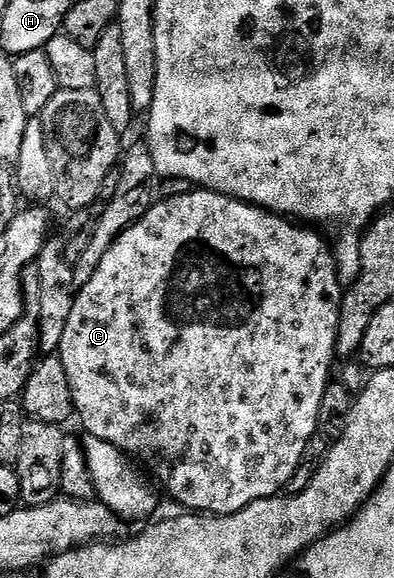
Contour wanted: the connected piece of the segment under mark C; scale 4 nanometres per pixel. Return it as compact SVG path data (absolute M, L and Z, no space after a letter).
M204 188L159 200L108 247L88 283L77 290L64 335L58 340L56 355L64 363L77 420L82 420L89 436L112 443L135 462L143 461L150 468L149 476L186 508L183 510L227 517L248 507L248 503L279 496L306 454L306 444L318 433L320 399L332 380L330 368L336 362L334 348L343 292L334 250L321 232Z

